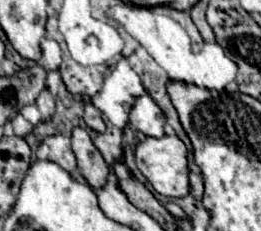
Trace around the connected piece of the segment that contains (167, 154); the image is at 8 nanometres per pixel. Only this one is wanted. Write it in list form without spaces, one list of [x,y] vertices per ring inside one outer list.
[[[163,136],[163,138],[145,138],[135,148],[135,162],[143,176],[151,182],[151,186],[169,198],[183,198],[189,194],[189,166],[187,166],[187,146],[179,140],[179,136]]]

